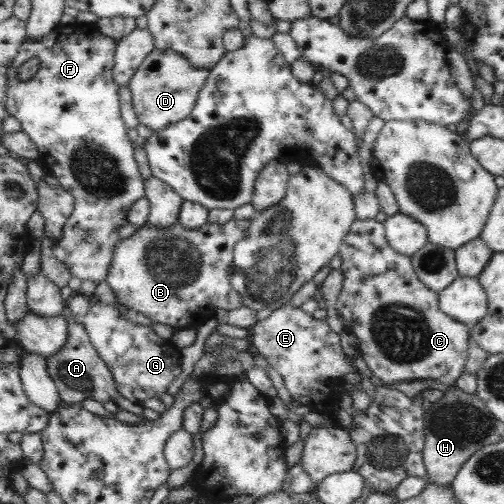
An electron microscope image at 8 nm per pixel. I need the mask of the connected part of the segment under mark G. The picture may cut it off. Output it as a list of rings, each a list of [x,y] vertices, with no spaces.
[[[98,302],[90,306],[82,322],[94,347],[117,379],[120,391],[133,402],[143,404],[149,399],[160,400],[164,394],[168,394],[170,384],[182,376],[180,350],[158,336],[154,328],[126,318],[116,306]]]

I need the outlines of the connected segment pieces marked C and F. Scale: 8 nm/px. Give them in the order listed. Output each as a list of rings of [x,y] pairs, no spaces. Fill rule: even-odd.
[[[356,218],[340,244],[339,253],[342,258],[340,270],[344,278],[335,308],[343,318],[345,331],[358,338],[359,353],[373,375],[388,385],[434,380],[444,386],[454,387],[465,371],[470,327],[440,310],[438,294],[420,282],[411,257],[396,252],[388,244],[383,223],[376,219]]]
[[[78,21],[60,24],[54,32],[38,42],[26,42],[8,72],[8,109],[20,120],[22,130],[30,134],[41,152],[41,161],[51,174],[56,176],[60,186],[76,195],[76,208],[64,229],[64,237],[53,246],[55,257],[63,262],[72,275],[96,284],[107,280],[112,264],[115,263],[116,248],[124,240],[120,226],[116,224],[116,212],[124,206],[131,208],[147,196],[147,180],[140,172],[136,160],[136,147],[128,136],[127,121],[123,117],[121,86],[116,80],[116,55],[119,39],[104,33],[95,24]],[[40,57],[42,68],[29,81],[20,78],[20,68],[30,59]]]

